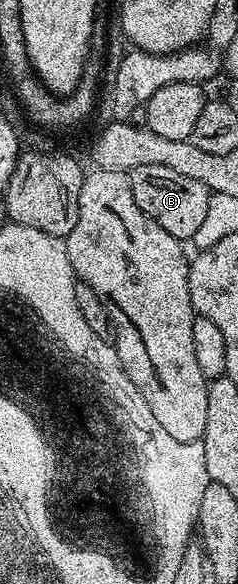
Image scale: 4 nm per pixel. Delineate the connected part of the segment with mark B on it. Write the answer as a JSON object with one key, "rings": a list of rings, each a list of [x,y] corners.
{"rings":[[[143,164],[143,168],[135,168],[128,171],[129,183],[131,184],[131,196],[135,196],[135,204],[163,232],[171,232],[179,240],[191,240],[195,232],[199,232],[199,224],[207,217],[210,191],[199,180],[191,176],[183,176],[172,168],[163,164]]]}

